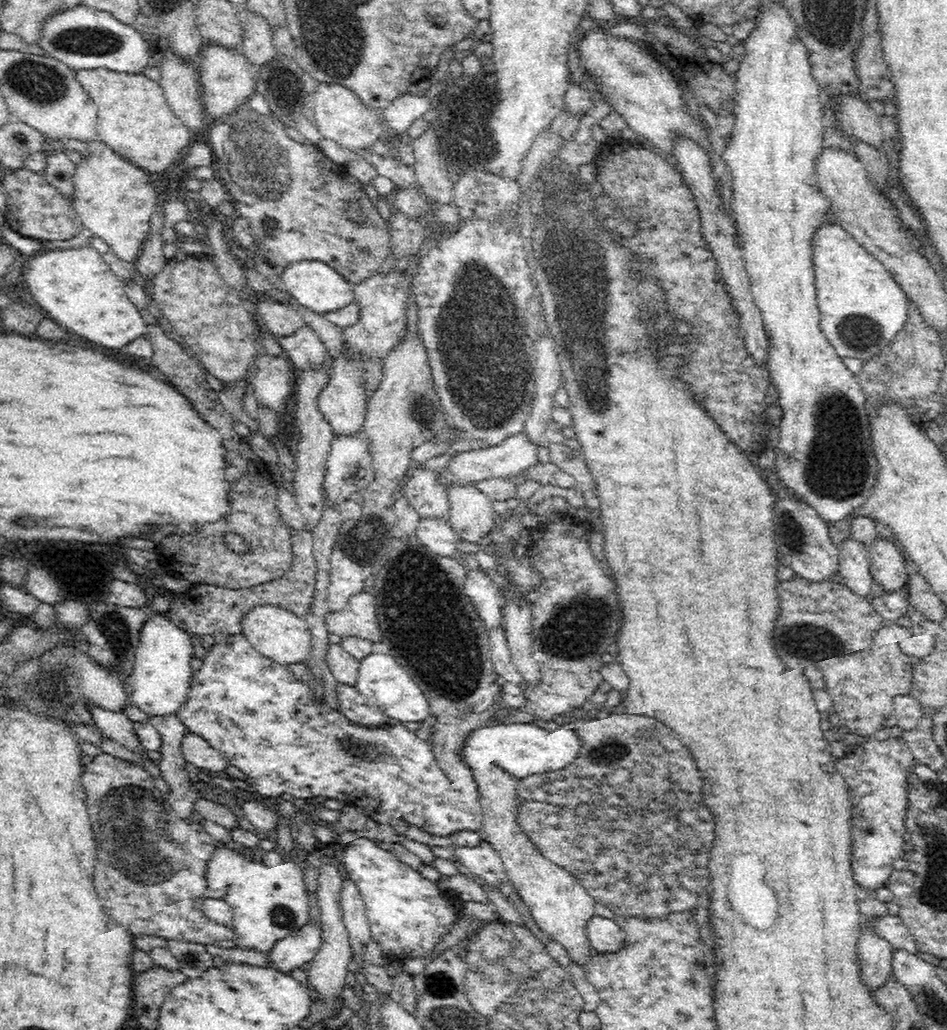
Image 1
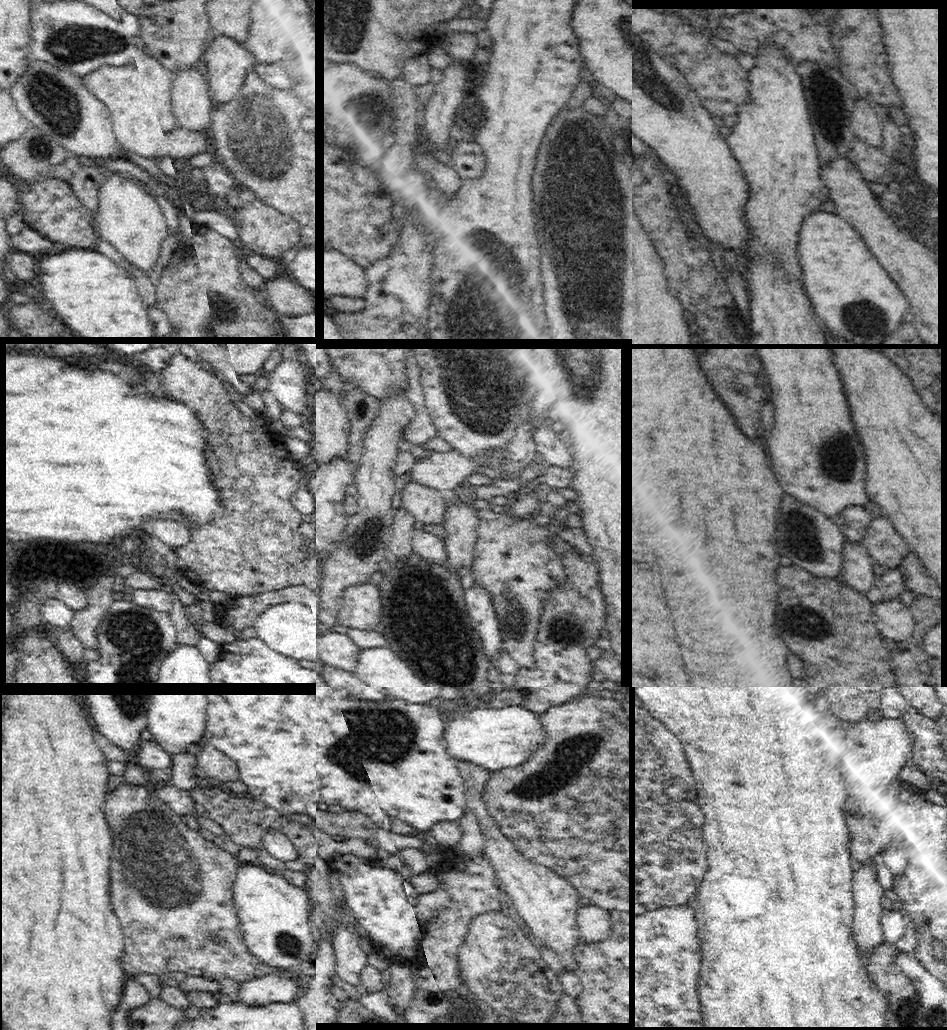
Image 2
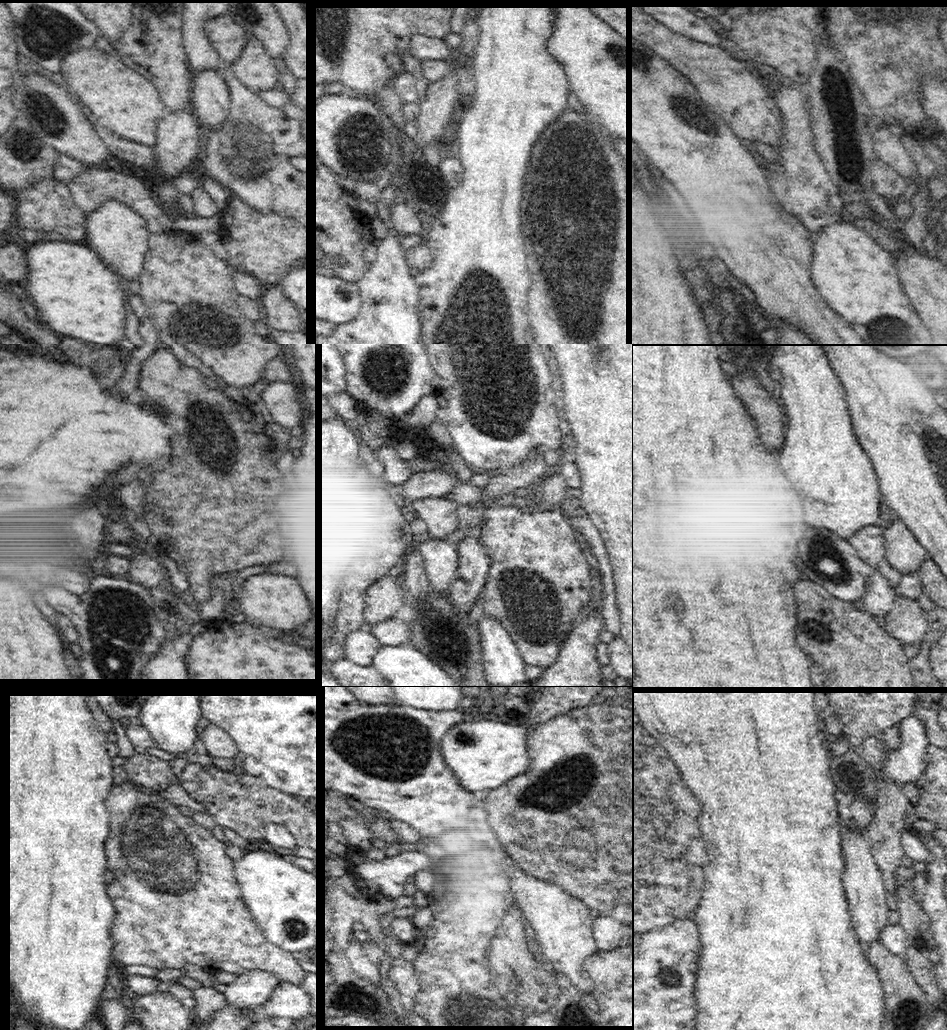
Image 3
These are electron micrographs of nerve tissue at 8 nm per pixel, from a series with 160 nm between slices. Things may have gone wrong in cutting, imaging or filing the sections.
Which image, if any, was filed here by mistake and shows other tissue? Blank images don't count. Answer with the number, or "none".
none

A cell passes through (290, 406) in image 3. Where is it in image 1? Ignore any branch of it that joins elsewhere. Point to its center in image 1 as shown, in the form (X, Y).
(271, 388)

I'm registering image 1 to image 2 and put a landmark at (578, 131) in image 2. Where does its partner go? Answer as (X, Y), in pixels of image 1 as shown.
(566, 156)

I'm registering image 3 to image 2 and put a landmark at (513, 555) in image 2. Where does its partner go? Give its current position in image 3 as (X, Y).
(530, 556)

